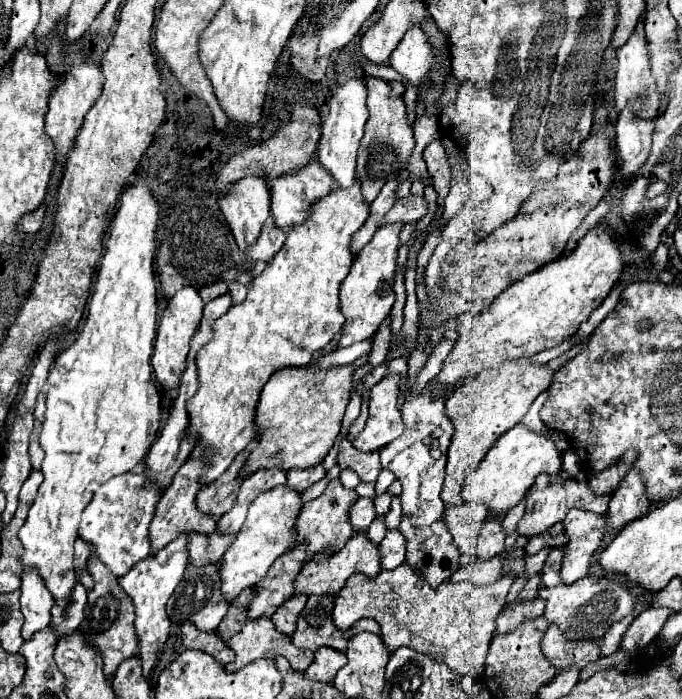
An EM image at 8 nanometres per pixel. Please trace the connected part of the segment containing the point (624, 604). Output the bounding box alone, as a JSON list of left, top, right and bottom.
[539,546,635,640]

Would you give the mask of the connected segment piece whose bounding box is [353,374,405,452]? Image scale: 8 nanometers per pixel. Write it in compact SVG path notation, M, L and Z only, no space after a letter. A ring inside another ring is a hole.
M399 374L385 376L379 384L371 388L369 420L365 430L355 438L353 446L361 452L375 452L399 438L405 430L401 420L401 410L397 408L399 398Z

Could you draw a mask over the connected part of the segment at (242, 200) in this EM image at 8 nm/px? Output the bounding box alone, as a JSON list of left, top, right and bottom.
[219,176,271,250]

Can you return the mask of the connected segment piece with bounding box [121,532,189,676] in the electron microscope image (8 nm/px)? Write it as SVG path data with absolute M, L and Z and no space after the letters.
M181 532L175 540L171 540L165 548L161 548L157 554L149 554L147 558L143 558L141 562L137 562L137 566L133 566L123 578L121 578L121 586L125 588L125 592L133 598L135 602L135 630L139 636L139 646L141 646L141 662L143 662L143 674L147 676L149 670L155 666L157 662L157 654L163 648L165 640L169 638L169 628L171 628L171 618L165 612L165 604L171 598L173 590L177 588L177 584L183 578L183 572L189 564L189 552L187 552L187 540L189 534Z

